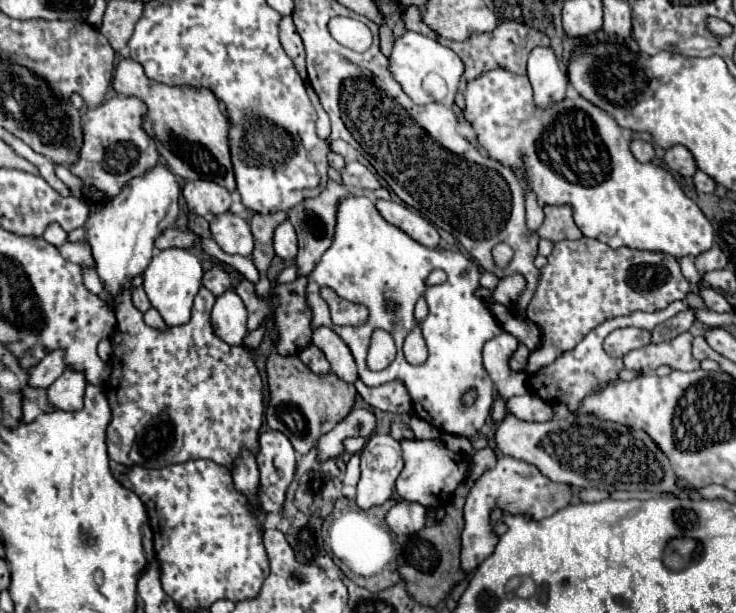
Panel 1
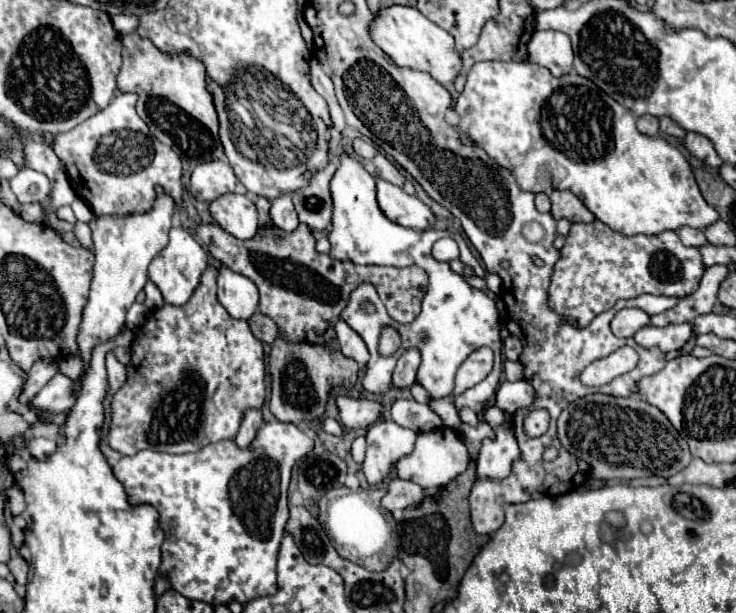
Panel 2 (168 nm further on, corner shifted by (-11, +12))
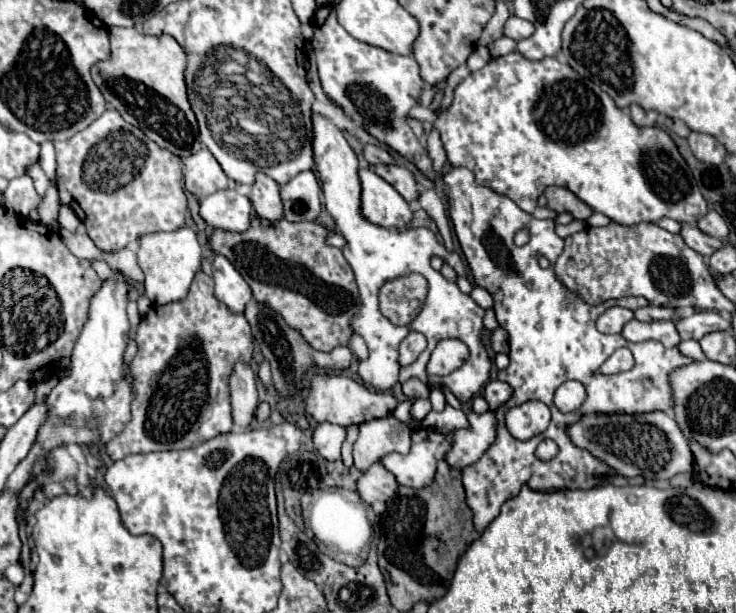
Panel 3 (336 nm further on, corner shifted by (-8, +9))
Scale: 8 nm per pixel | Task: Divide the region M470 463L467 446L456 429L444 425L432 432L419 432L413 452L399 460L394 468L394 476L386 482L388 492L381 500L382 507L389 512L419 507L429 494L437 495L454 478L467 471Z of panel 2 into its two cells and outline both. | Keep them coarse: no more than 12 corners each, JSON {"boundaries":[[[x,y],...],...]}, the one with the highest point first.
{"boundaries":[[[456,429],[417,433],[394,476],[437,495],[467,471]],[[387,480],[381,504],[389,512],[419,507],[429,495],[419,484]]]}

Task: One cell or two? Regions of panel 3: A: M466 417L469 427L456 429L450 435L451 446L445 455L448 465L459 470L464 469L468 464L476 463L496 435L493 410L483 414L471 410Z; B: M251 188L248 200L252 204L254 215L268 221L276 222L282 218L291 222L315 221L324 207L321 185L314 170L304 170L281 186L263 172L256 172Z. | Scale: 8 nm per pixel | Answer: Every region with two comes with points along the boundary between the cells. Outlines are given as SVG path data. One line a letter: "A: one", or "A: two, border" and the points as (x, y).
A: one
B: two, border (280, 186), (279, 197), (283, 217)

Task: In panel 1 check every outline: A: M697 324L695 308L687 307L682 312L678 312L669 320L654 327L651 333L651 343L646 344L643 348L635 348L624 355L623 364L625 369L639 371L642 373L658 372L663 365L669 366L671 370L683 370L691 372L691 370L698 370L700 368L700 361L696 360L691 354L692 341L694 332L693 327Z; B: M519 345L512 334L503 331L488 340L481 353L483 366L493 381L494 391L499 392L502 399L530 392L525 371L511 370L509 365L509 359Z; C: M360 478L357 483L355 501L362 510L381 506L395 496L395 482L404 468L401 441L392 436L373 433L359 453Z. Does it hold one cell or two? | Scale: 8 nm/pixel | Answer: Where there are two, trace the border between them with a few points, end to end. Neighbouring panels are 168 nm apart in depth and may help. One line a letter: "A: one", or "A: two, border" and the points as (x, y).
A: two, border (691, 331), (683, 331), (671, 339), (651, 343)
B: one
C: one

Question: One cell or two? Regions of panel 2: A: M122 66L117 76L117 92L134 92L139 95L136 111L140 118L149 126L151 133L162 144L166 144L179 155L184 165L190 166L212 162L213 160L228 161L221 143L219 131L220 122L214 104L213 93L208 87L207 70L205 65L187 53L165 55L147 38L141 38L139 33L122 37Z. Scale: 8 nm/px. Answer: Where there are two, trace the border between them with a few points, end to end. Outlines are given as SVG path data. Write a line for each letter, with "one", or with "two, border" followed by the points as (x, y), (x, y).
A: one

